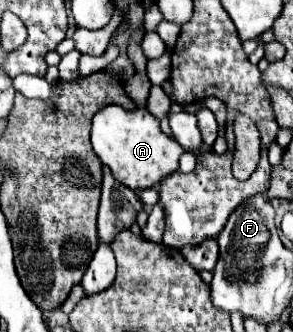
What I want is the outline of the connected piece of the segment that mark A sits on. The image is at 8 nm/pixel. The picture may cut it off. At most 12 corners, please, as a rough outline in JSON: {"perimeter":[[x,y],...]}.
{"perimeter":[[103,107],[91,145],[133,191],[185,153],[145,107]]}

